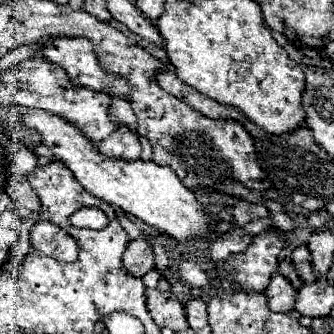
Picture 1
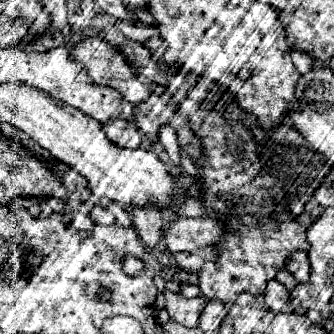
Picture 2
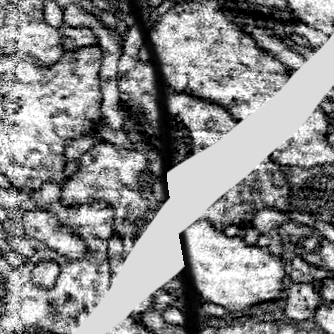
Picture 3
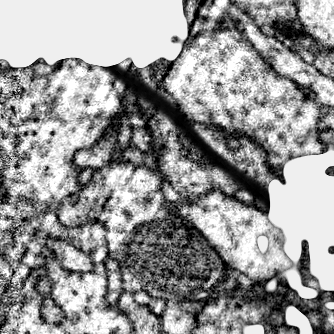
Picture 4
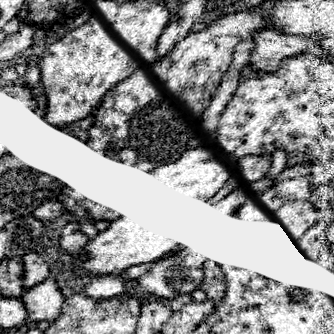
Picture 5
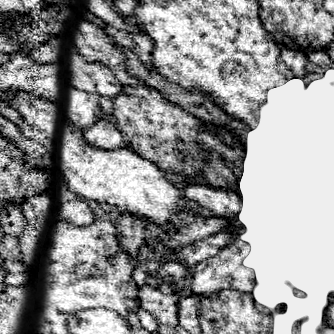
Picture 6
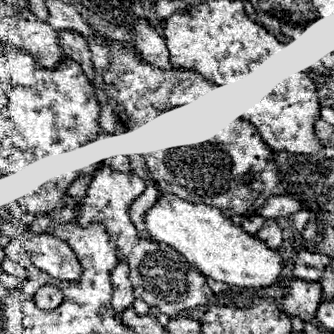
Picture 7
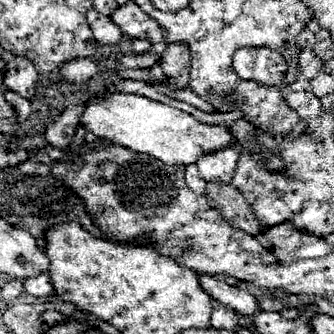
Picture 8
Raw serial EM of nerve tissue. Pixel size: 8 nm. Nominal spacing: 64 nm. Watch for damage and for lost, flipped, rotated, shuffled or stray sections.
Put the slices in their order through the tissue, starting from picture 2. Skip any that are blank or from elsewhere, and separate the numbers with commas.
2, 6, 1, 8, 5, 7, 3, 4

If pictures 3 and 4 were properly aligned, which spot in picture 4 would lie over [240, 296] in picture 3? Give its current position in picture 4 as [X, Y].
[253, 261]

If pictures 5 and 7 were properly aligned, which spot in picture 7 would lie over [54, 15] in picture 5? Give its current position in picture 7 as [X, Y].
[290, 19]

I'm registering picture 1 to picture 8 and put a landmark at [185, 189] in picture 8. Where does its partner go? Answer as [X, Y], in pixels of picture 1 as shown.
[155, 141]

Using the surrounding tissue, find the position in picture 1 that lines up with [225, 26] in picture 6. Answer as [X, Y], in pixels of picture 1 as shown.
[231, 27]

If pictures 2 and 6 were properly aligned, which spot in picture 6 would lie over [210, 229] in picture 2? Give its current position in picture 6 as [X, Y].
[204, 228]

